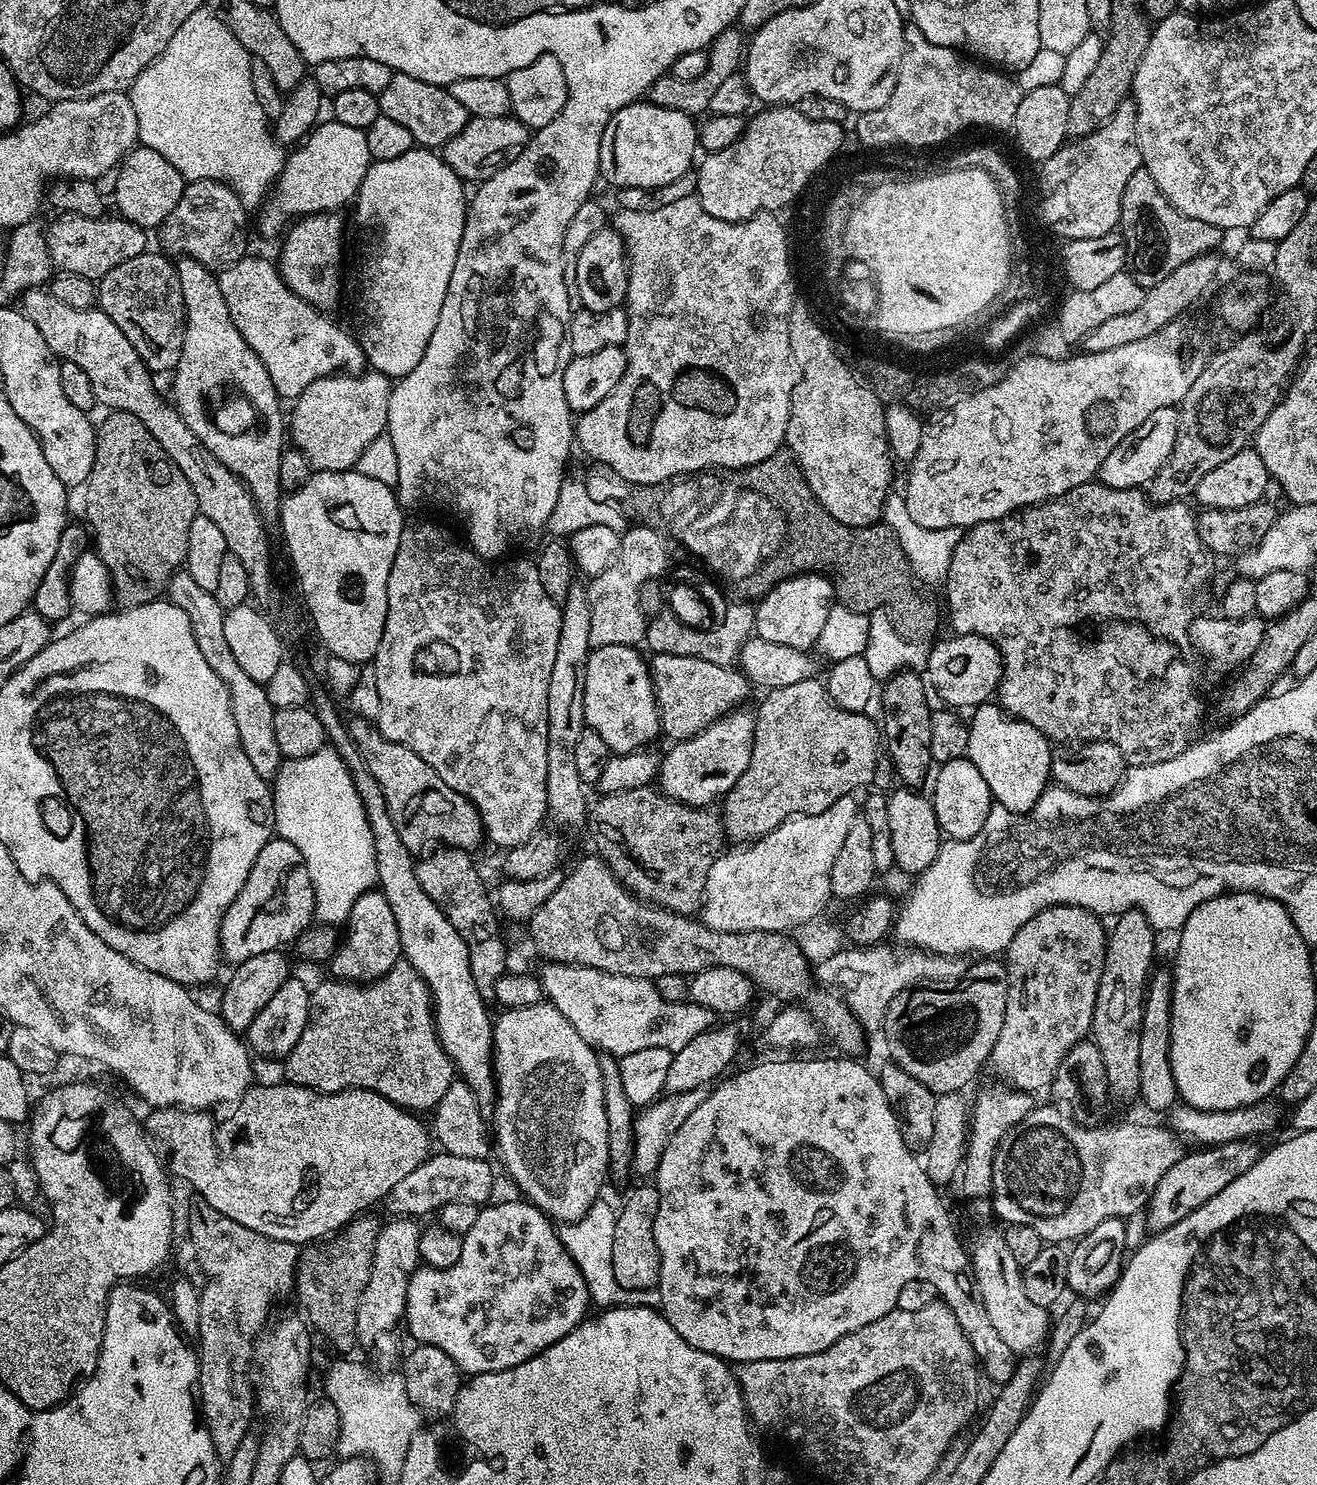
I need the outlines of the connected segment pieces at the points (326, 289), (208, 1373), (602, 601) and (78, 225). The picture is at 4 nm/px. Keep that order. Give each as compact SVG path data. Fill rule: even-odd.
M329 211L299 217L287 229L288 237L280 248L280 277L298 298L321 310L332 310L328 308L340 300L340 263L344 260L344 220L340 215Z
M203 1202L197 1205L192 1212L192 1217L188 1220L188 1228L192 1231L193 1242L200 1244L196 1248L196 1260L200 1263L201 1270L212 1275L208 1280L208 1285L205 1288L203 1286L199 1293L201 1324L198 1335L198 1342L200 1342L200 1348L198 1347L198 1412L202 1417L204 1428L210 1434L210 1442L214 1442L217 1457L227 1462L234 1454L234 1450L238 1450L242 1438L250 1435L251 1428L248 1427L252 1424L252 1412L254 1416L256 1408L252 1373L254 1341L269 1323L268 1311L271 1310L276 1296L284 1296L287 1292L289 1295L293 1291L296 1265L301 1249L290 1242L271 1240L265 1236L259 1236L256 1232L249 1232L241 1224L233 1224L230 1218L226 1218L226 1214L214 1210L214 1206ZM227 1248L232 1251L232 1260L220 1260L219 1252L224 1252Z
M647 526L631 528L629 527L621 535L620 549L616 555L616 561L606 570L602 570L602 574L591 577L586 584L590 604L590 642L593 648L636 646L645 639L646 615L639 608L638 590L641 589L642 582L655 581L656 576L662 575L668 568L668 547L670 547L670 544L665 533Z
M63 213L56 218L52 225L47 225L46 231L52 267L57 273L78 274L82 278L96 282L101 276L110 274L114 266L122 266L122 262L127 262L129 258L149 251L149 233L119 214L86 218L76 213Z

